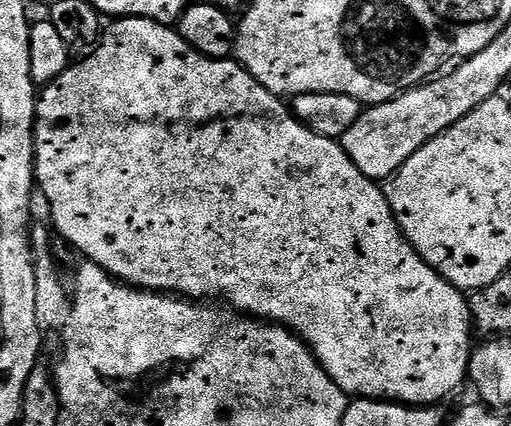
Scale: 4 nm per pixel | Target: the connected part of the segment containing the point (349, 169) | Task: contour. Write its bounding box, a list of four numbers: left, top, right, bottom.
[34,17,472,407]

